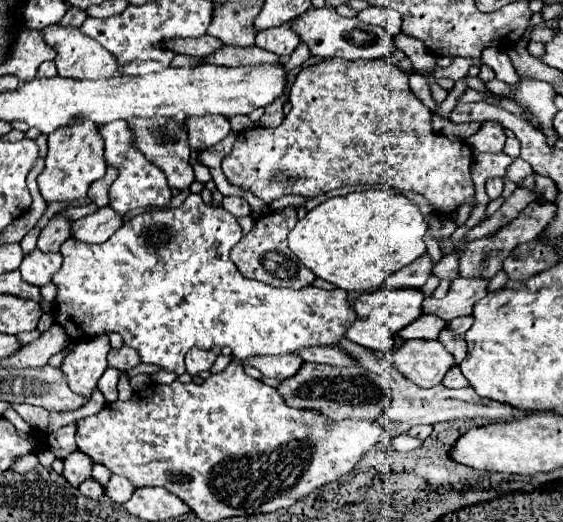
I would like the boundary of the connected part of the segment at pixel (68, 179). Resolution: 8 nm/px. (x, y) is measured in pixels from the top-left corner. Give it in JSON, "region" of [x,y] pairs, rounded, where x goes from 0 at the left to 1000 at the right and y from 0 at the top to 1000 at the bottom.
{"region":[[[131,230],[128,238],[92,253],[85,261],[85,284],[82,322],[67,337],[71,372],[85,391],[135,387],[142,379],[153,379],[156,356],[188,333],[185,268],[178,268],[171,238],[156,238],[156,230]]]}

